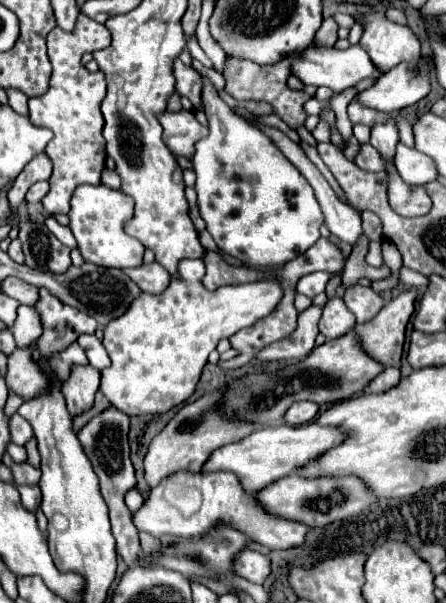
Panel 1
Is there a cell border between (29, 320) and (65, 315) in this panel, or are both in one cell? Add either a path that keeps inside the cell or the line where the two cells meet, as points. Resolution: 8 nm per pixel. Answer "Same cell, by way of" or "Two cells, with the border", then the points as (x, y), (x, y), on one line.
Two cells, with the border (34, 307), (40, 315), (40, 322), (42, 323), (42, 335), (34, 344)

